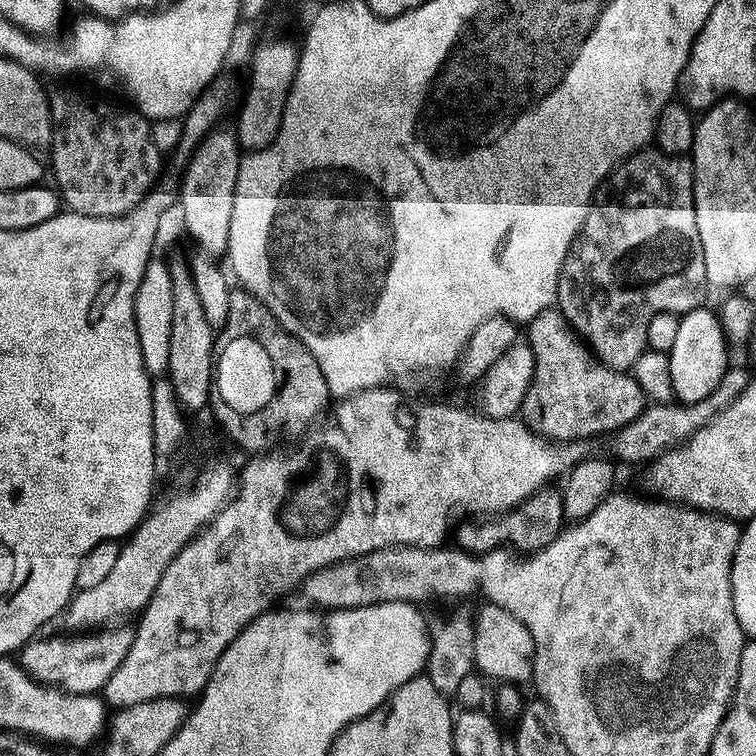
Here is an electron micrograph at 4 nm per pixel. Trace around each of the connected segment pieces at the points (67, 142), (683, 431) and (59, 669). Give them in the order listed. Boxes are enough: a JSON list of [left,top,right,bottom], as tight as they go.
[[50,91,162,218],[607,366,753,465],[18,630,132,696]]

